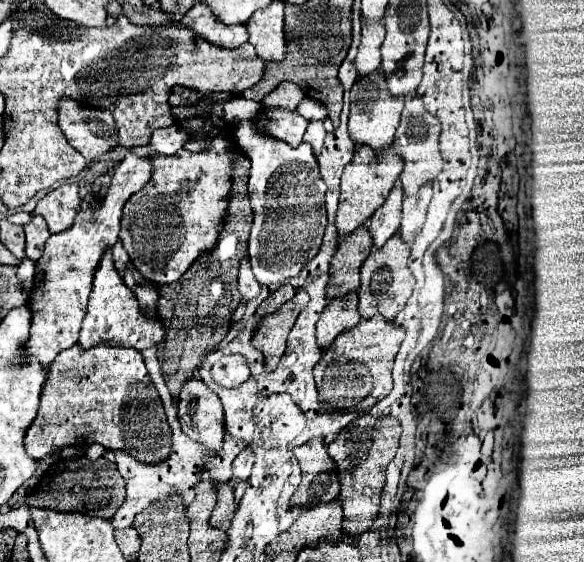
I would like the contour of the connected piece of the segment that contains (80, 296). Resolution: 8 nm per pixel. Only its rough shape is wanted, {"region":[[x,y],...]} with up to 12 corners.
{"region":[[129,152],[99,210],[51,234],[31,290],[29,356],[77,344],[121,210],[153,174]]}

